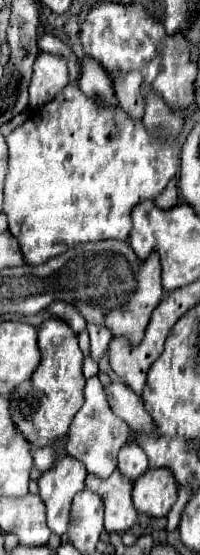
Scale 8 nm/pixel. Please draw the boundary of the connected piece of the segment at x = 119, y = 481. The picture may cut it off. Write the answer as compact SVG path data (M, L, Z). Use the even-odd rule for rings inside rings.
M119 470L111 474L107 480L97 480L95 476L87 476L85 488L99 494L105 506L105 528L109 532L127 532L137 522L137 510L131 500L133 482L127 480Z

